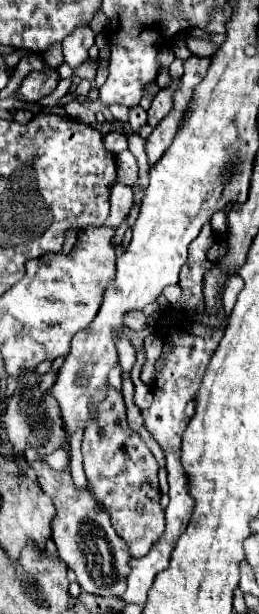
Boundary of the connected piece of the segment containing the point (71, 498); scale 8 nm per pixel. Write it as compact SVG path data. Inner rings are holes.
M44 463L32 465L42 491L52 497L58 511L52 521L52 541L58 547L60 559L76 573L82 591L100 597L122 597L126 591L126 577L130 575L130 553L126 543L116 535L108 513L92 499L88 489L78 489L70 473L58 473Z

